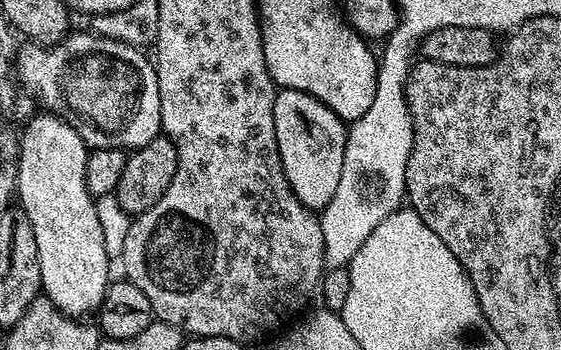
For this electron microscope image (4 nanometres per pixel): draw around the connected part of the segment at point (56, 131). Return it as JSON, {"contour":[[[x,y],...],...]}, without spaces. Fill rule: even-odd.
{"contour":[[[53,112],[41,113],[20,130],[16,198],[28,220],[32,220],[32,232],[36,232],[36,252],[40,256],[42,277],[41,293],[50,298],[52,304],[56,304],[56,308],[78,320],[83,316],[93,315],[101,306],[112,281],[110,275],[112,257],[105,251],[104,231],[100,228],[95,195],[88,192],[86,141],[79,136],[77,126],[71,124],[65,117]]]}

